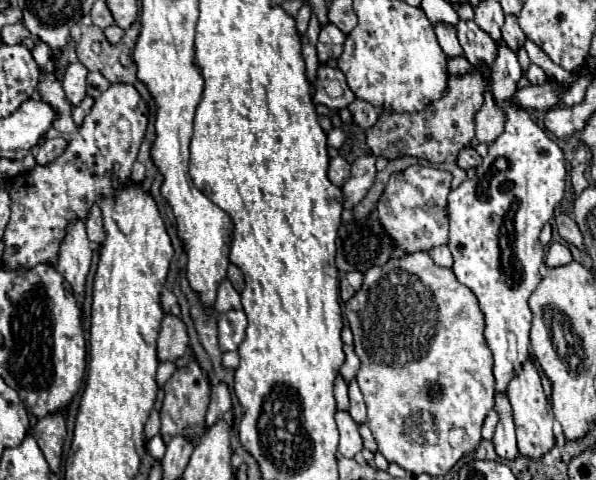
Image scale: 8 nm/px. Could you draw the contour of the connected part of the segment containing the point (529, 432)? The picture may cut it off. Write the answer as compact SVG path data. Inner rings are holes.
M527 360L523 364L523 370L511 380L509 384L509 392L507 398L511 402L511 410L513 410L513 420L515 420L515 430L517 430L517 444L519 444L519 452L525 458L531 460L541 460L545 454L549 454L549 450L553 450L555 446L555 432L553 432L553 414L549 410L549 402L543 394L541 388L541 378L539 372L533 364L533 360Z

